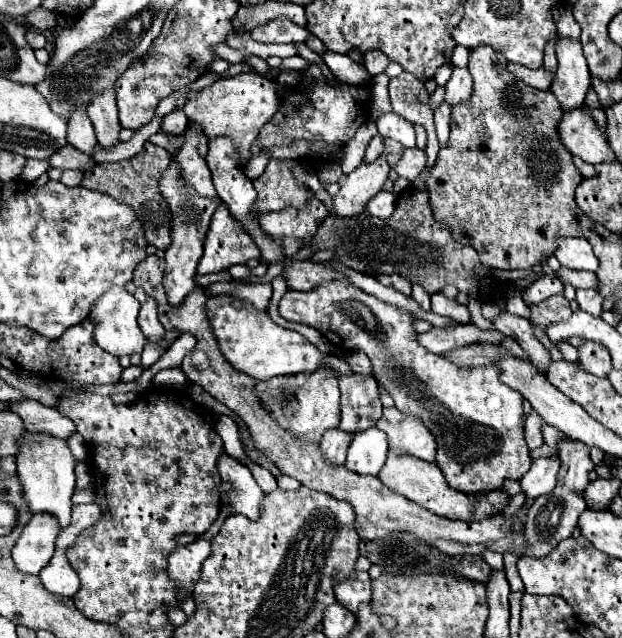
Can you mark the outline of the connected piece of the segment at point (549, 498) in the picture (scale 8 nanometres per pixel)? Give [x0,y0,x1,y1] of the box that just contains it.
[522,437,594,559]

